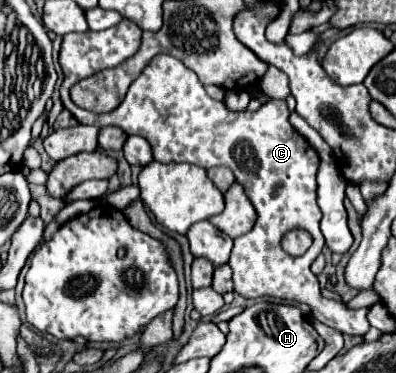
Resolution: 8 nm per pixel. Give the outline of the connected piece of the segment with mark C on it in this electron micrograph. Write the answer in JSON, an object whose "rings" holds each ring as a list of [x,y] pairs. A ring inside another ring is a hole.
{"rings":[[[122,20],[118,26],[104,32],[82,32],[66,34],[60,46],[60,66],[62,66],[62,86],[60,100],[64,108],[80,122],[88,126],[120,126],[126,134],[138,134],[146,138],[154,150],[154,160],[158,162],[188,162],[202,168],[228,166],[236,182],[240,182],[258,212],[254,228],[234,240],[230,254],[230,266],[234,270],[234,292],[242,298],[284,298],[292,302],[304,302],[312,306],[316,320],[342,334],[364,336],[370,328],[366,312],[368,308],[350,310],[344,302],[326,300],[320,294],[318,278],[312,274],[310,264],[324,248],[324,236],[320,232],[322,212],[316,204],[316,170],[318,154],[310,148],[306,138],[298,134],[288,122],[288,106],[284,100],[268,100],[260,110],[232,112],[224,102],[212,100],[198,76],[190,72],[178,58],[168,54],[158,54],[140,76],[130,84],[122,104],[106,114],[94,114],[90,110],[78,108],[70,100],[70,86],[82,78],[94,74],[94,70],[116,68],[118,62],[130,58],[141,44],[142,30],[132,20]],[[302,228],[312,236],[312,246],[302,256],[290,256],[282,250],[282,238],[294,230]]]}

